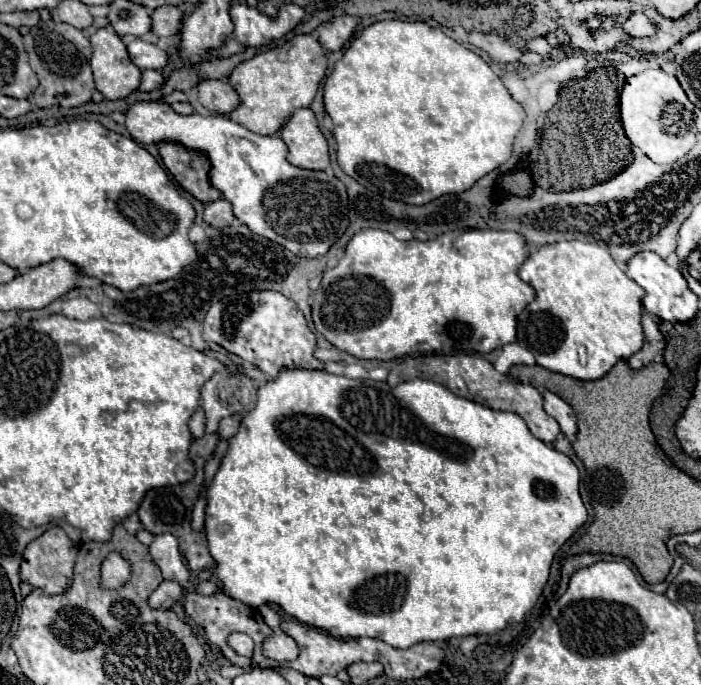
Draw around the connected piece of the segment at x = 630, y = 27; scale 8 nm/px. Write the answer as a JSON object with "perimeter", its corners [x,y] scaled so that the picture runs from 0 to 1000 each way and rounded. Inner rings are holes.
{"perimeter":[[[899,18],[887,32],[887,41],[896,53],[904,53],[904,55],[922,55],[933,50],[933,35],[919,18]]]}

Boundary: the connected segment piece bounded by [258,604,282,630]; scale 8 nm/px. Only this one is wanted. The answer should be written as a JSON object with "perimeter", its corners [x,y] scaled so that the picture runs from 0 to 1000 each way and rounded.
{"perimeter":[[[374,882],[371,888],[371,896],[374,896],[374,902],[377,902],[377,908],[385,914],[385,917],[391,917],[391,920],[399,920],[399,896],[394,893],[394,891],[388,891],[382,882]]]}

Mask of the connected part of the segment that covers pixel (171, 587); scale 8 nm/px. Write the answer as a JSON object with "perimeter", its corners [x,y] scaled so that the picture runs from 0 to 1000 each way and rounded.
{"perimeter":[[[234,847],[234,850],[214,867],[211,882],[214,882],[217,888],[234,888],[234,891],[240,891],[240,888],[245,888],[245,885],[257,876],[257,870],[260,870],[260,855],[257,855],[254,850],[240,850],[240,847]]]}

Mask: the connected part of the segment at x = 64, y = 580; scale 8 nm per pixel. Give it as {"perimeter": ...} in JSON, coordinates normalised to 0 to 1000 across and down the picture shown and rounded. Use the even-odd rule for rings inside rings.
{"perimeter":[[[77,768],[37,797],[34,818],[29,823],[29,841],[34,850],[46,853],[49,858],[57,858],[66,867],[88,867],[100,855],[106,835],[106,815],[108,815],[106,791],[94,782],[94,777],[86,768]]]}

